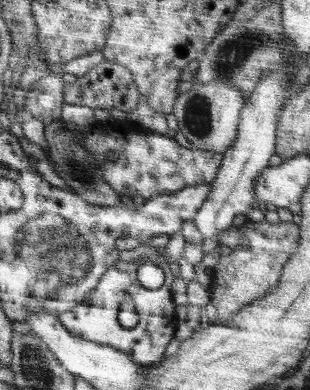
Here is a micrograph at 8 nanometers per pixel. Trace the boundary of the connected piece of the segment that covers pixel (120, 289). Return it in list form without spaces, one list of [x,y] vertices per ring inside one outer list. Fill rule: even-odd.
[[[156,254],[143,255],[134,262],[124,262],[120,259],[117,265],[104,275],[89,301],[73,308],[72,311],[60,314],[62,324],[76,336],[119,348],[126,356],[132,356],[137,364],[154,366],[154,362],[160,363],[176,330],[177,310],[174,310],[176,306],[172,302],[173,296],[170,296],[170,284],[173,282],[172,272],[168,272],[169,270],[164,258]],[[148,261],[157,264],[166,272],[165,281],[160,288],[146,288],[138,282],[138,267]],[[126,302],[134,302],[134,310],[140,318],[134,328],[124,328],[120,324],[120,312]]]

